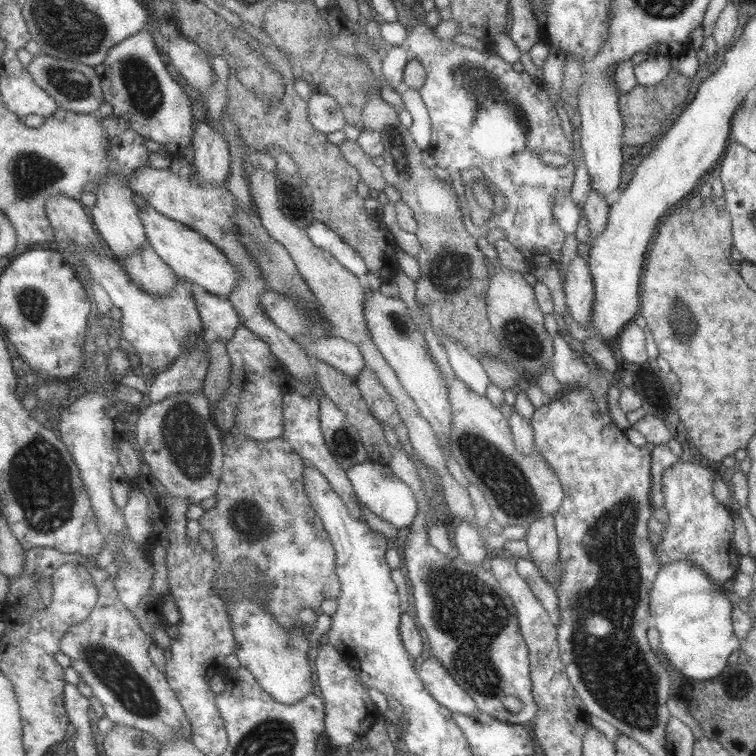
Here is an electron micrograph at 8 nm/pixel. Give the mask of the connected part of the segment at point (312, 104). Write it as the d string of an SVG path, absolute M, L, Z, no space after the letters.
M312 93L308 99L310 120L321 132L331 134L343 131L347 126L347 117L336 98L327 94Z

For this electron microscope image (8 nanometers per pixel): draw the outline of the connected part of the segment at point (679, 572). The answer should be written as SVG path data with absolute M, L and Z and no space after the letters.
M689 561L660 566L649 589L649 614L655 620L651 625L659 632L660 650L686 679L710 680L727 666L730 654L739 646L731 628L731 610L718 585Z

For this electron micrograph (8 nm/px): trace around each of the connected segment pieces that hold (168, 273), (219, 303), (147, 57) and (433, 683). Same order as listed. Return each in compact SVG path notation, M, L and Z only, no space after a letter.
M148 244L139 252L129 256L124 262L124 267L135 284L159 297L169 295L179 283L173 268L161 259L153 246Z
M195 286L193 295L196 296L204 327L217 334L218 338L223 338L223 342L229 342L242 326L235 305L228 298L223 300L199 286Z
M145 30L113 47L104 64L101 64L99 69L106 102L113 106L113 114L128 118L139 134L165 146L171 153L181 154L181 150L191 144L195 134L193 102L183 86L169 74L153 34Z
M429 656L418 664L418 669L426 689L442 706L461 714L475 714L479 710L476 701L449 674L439 658Z

